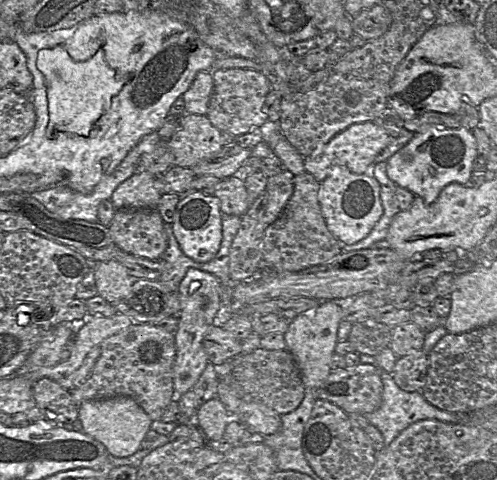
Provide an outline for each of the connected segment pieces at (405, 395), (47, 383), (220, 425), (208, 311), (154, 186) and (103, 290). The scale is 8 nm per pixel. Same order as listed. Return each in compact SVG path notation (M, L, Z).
M379 371L383 385L382 403L376 411L363 416L381 432L384 446L388 446L404 429L417 421L434 419L446 423L462 423L461 416L467 415L440 410L427 402L421 392L405 392L396 385L391 374Z
M47 377L37 380L32 386L32 394L39 408L45 410L47 419L69 424L78 419L79 405L56 381Z
M218 398L201 404L196 412L196 423L209 441L218 441L224 437L225 428L231 418L232 415Z
M190 268L178 286L180 310L177 315L178 327L175 331L176 356L173 365L173 385L175 398L192 390L204 369L209 363L207 354L203 347L203 338L221 305L220 298L221 282L214 275Z
M137 171L114 190L110 200L116 210L157 209L161 195L158 177L147 171Z
M115 260L99 262L94 269L97 295L107 302L114 304L122 301L130 295L133 283L136 278L132 277L125 266Z

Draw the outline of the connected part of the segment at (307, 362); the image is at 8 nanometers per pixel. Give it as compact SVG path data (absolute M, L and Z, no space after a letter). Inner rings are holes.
M321 301L318 306L296 316L289 322L284 333L286 349L292 354L301 373L303 385L307 389L319 388L331 373L331 358L338 342L337 332L343 320L343 309L338 302Z

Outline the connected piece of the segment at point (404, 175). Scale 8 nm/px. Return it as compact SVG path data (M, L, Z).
M430 128L422 133L414 133L414 137L408 144L386 161L387 176L398 187L409 190L415 196L421 197L425 203L431 204L447 185L451 183L464 185L470 180L477 154L476 140L472 131L466 128Z

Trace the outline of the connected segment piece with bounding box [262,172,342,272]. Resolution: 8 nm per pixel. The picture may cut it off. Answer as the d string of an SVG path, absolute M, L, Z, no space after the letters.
M310 173L294 176L293 193L281 215L267 226L262 243L263 260L270 263L276 272L298 272L309 267L328 263L342 253L339 241L328 230L319 204L319 183Z

